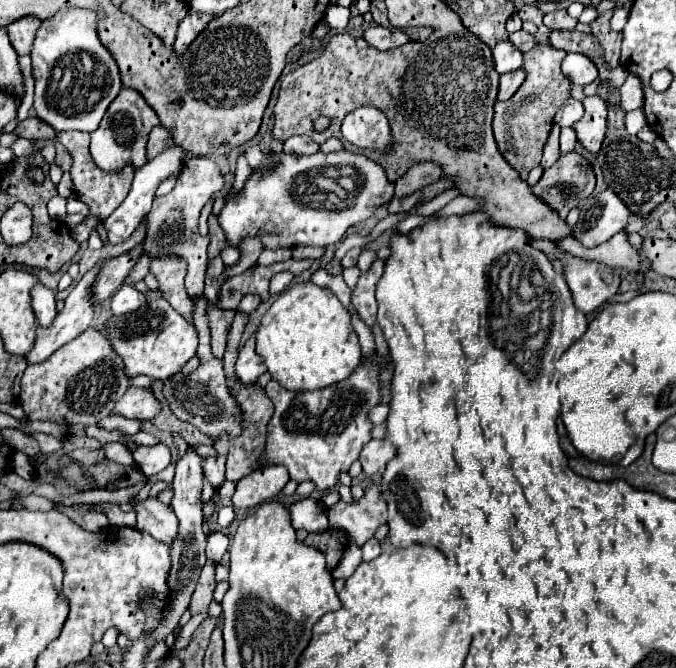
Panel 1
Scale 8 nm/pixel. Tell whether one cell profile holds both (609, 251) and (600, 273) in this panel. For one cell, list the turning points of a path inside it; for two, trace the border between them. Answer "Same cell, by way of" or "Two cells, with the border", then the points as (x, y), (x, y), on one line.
Two cells, with the border (557, 242), (557, 245), (564, 252), (570, 252), (574, 256), (579, 256), (589, 261), (604, 263), (610, 268), (615, 269)

